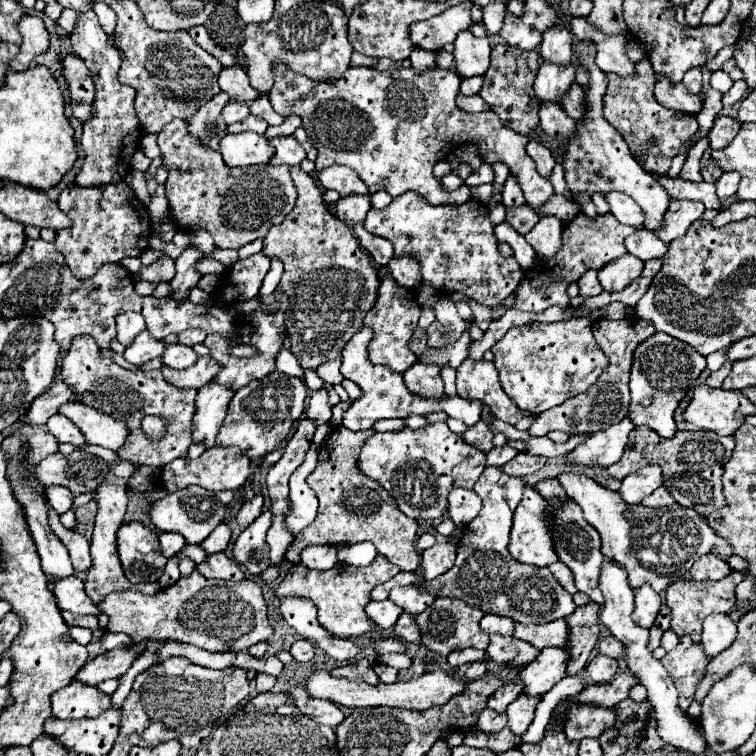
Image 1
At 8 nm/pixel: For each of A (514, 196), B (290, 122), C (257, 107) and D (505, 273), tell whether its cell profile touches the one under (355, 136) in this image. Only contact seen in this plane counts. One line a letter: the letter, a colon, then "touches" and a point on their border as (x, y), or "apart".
A: touches (519, 185)
B: touches (296, 115)
C: touches (272, 107)
D: touches (429, 201)

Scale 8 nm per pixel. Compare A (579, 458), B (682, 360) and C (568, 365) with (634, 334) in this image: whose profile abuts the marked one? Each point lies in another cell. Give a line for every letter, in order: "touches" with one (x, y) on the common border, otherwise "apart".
A: touches (608, 426)
B: touches (630, 371)
C: touches (593, 383)

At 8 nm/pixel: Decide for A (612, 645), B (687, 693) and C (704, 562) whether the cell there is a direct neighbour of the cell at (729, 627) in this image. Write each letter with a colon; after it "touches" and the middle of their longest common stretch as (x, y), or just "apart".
A: apart
B: touches (704, 650)
C: apart

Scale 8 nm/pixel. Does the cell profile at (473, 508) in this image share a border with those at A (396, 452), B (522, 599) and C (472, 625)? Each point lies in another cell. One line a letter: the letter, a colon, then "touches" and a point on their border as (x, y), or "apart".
A: touches (450, 492)
B: touches (480, 508)
C: apart

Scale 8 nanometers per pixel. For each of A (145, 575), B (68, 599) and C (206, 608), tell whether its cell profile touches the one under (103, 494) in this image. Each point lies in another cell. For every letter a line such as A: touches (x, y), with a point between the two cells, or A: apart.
A: touches (122, 566)
B: touches (88, 595)
C: touches (130, 589)

